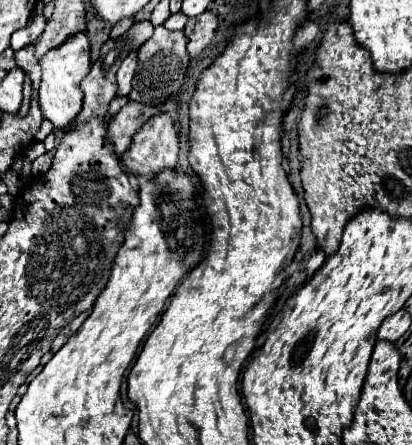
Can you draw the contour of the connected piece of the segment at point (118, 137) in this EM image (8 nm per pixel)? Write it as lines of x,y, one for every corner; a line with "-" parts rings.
128,101
128,105
124,105
112,117
112,121
108,123
106,141
110,141
114,145
118,157
122,157
128,151
128,147
132,143
132,137
146,123
146,119
150,119
156,113
158,113
158,109
154,109
154,107

